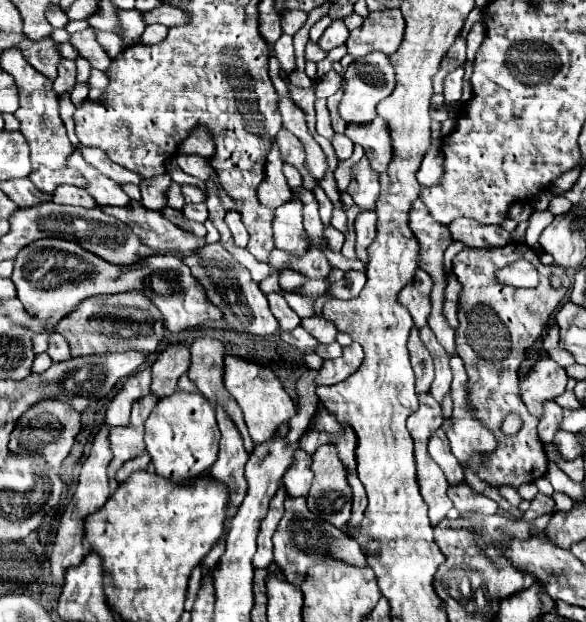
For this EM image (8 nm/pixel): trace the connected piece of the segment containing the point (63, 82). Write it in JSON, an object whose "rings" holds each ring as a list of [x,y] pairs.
{"rings":[[[71,59],[59,61],[59,77],[53,81],[55,93],[65,93],[75,85],[75,63]]]}

